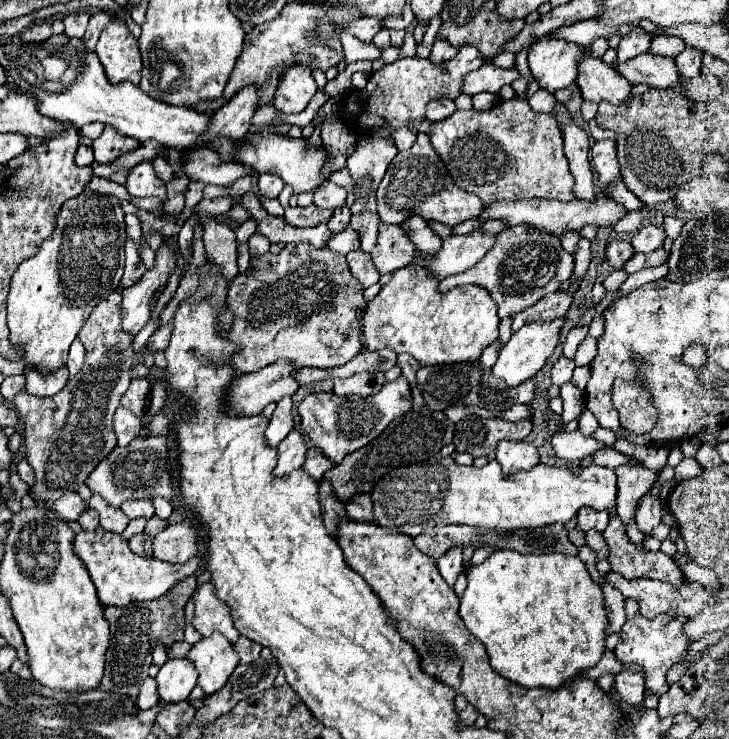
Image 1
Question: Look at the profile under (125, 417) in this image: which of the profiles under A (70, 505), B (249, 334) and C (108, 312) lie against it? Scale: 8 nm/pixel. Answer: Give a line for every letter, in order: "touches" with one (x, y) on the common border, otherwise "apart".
A: apart
B: apart
C: touches (113, 426)

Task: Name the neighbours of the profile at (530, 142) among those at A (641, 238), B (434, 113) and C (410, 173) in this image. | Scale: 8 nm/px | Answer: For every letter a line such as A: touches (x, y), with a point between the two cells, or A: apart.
A: apart
B: touches (445, 117)
C: touches (450, 174)

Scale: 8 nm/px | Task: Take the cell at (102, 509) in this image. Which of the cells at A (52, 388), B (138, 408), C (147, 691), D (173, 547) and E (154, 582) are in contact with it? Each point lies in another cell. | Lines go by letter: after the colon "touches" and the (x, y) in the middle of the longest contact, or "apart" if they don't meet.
A: apart
B: apart
C: apart
D: apart
E: touches (110, 531)

